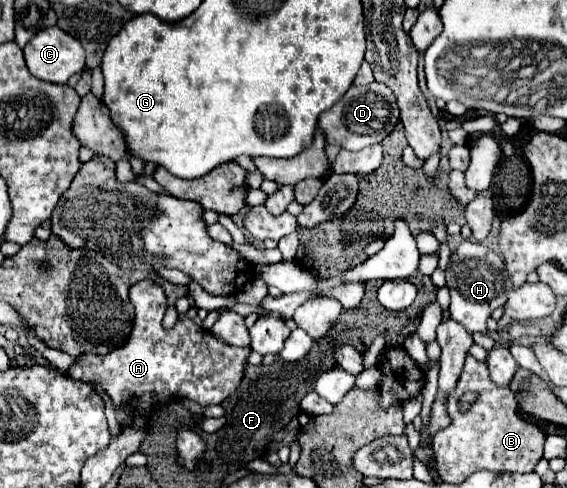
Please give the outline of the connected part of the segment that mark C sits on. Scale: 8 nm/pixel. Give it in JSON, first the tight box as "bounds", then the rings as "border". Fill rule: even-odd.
{"bounds":[24,26,84,84],"border":[[[50,26],[34,34],[24,46],[24,60],[32,76],[66,84],[72,74],[84,70],[84,48],[58,26]]]}

